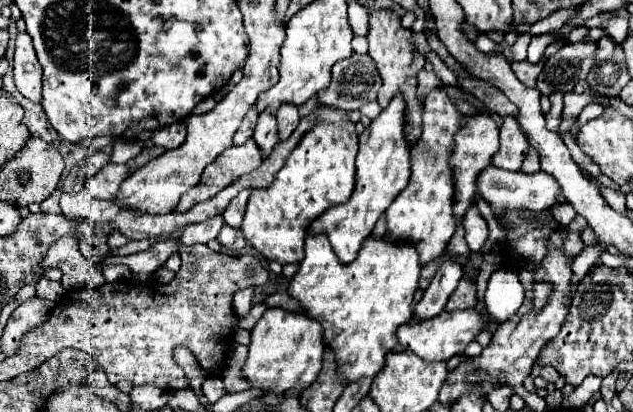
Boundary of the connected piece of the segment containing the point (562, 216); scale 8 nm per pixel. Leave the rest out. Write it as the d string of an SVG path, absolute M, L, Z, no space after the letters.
M565 203L565 205L555 205L555 207L553 207L553 215L555 215L557 223L569 225L569 221L573 221L573 217L575 217L577 213L575 213L575 209L573 209L569 203Z

